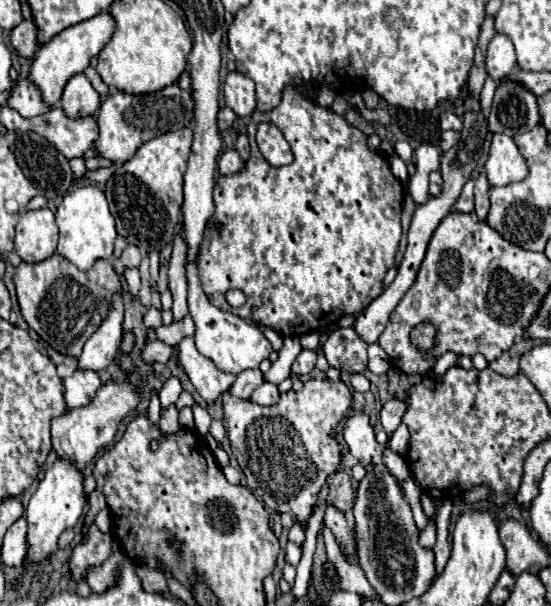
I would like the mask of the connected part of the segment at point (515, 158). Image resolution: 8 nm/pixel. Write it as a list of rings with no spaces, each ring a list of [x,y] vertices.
[[[493,134],[485,172],[491,186],[507,186],[523,180],[529,172],[529,166],[511,136]]]

